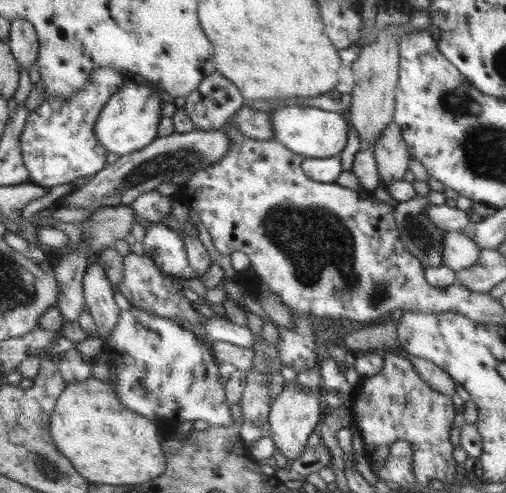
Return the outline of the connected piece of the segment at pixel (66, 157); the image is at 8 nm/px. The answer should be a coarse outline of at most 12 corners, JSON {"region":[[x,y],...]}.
{"region":[[97,68],[51,96],[20,136],[28,181],[50,190],[96,175],[94,126],[128,76]]}

